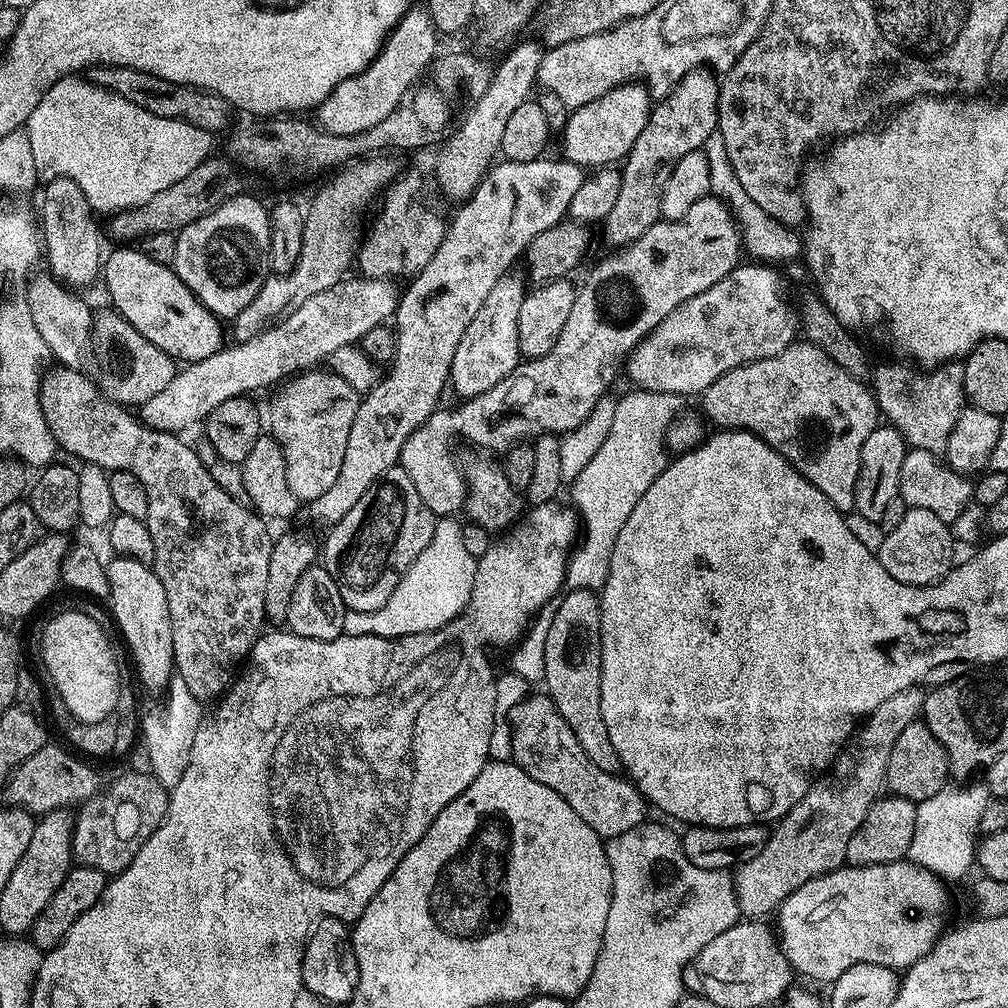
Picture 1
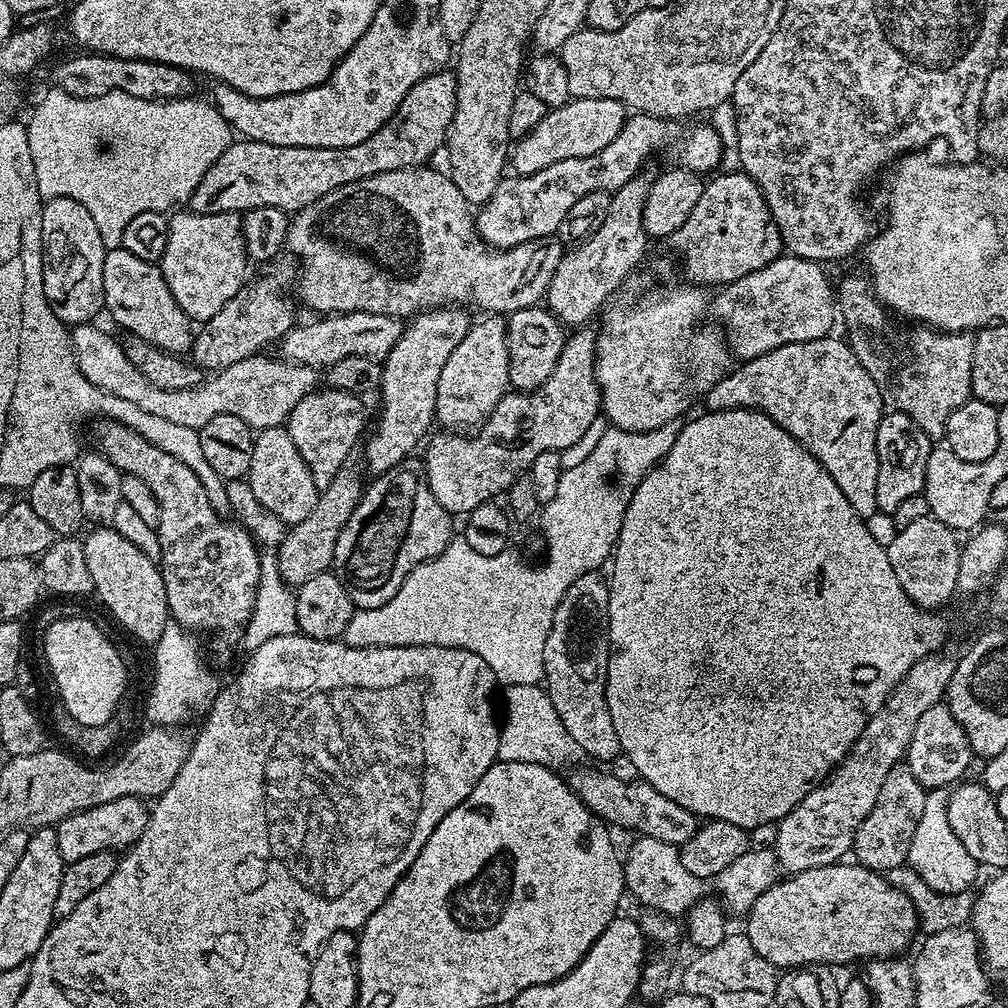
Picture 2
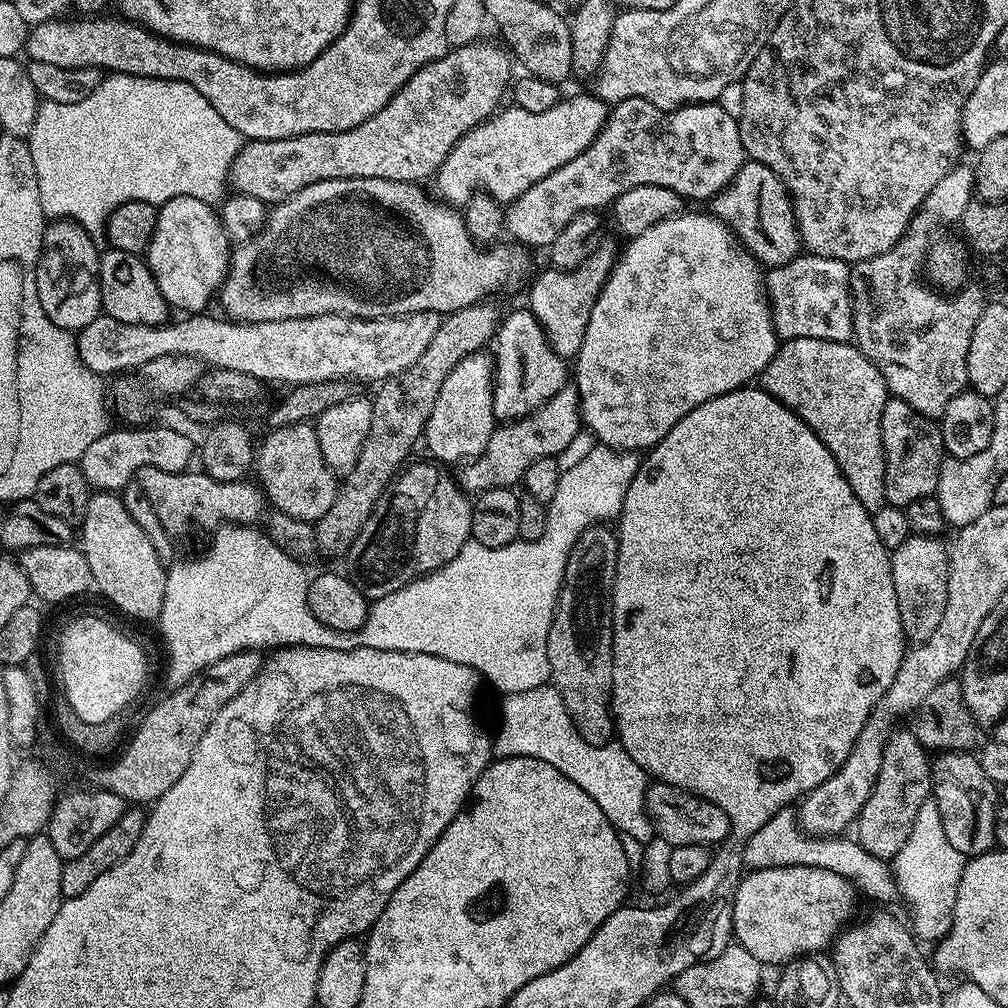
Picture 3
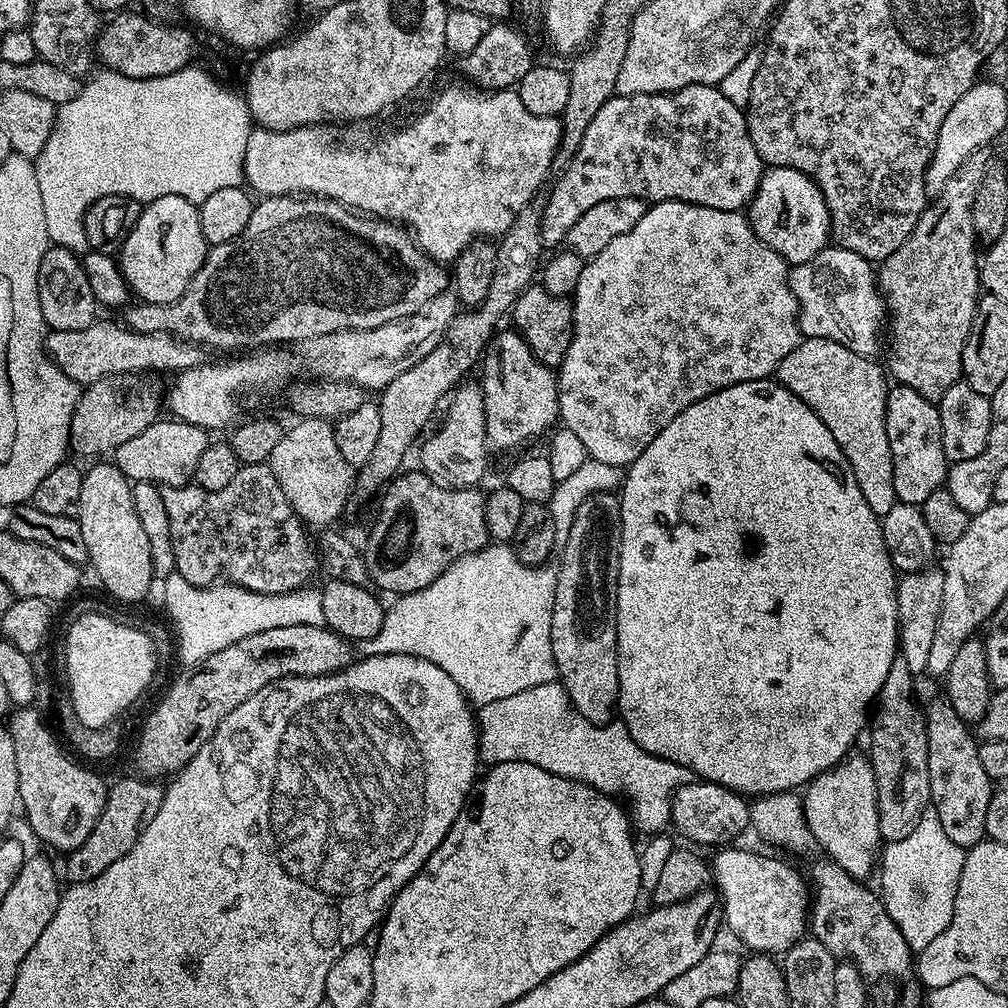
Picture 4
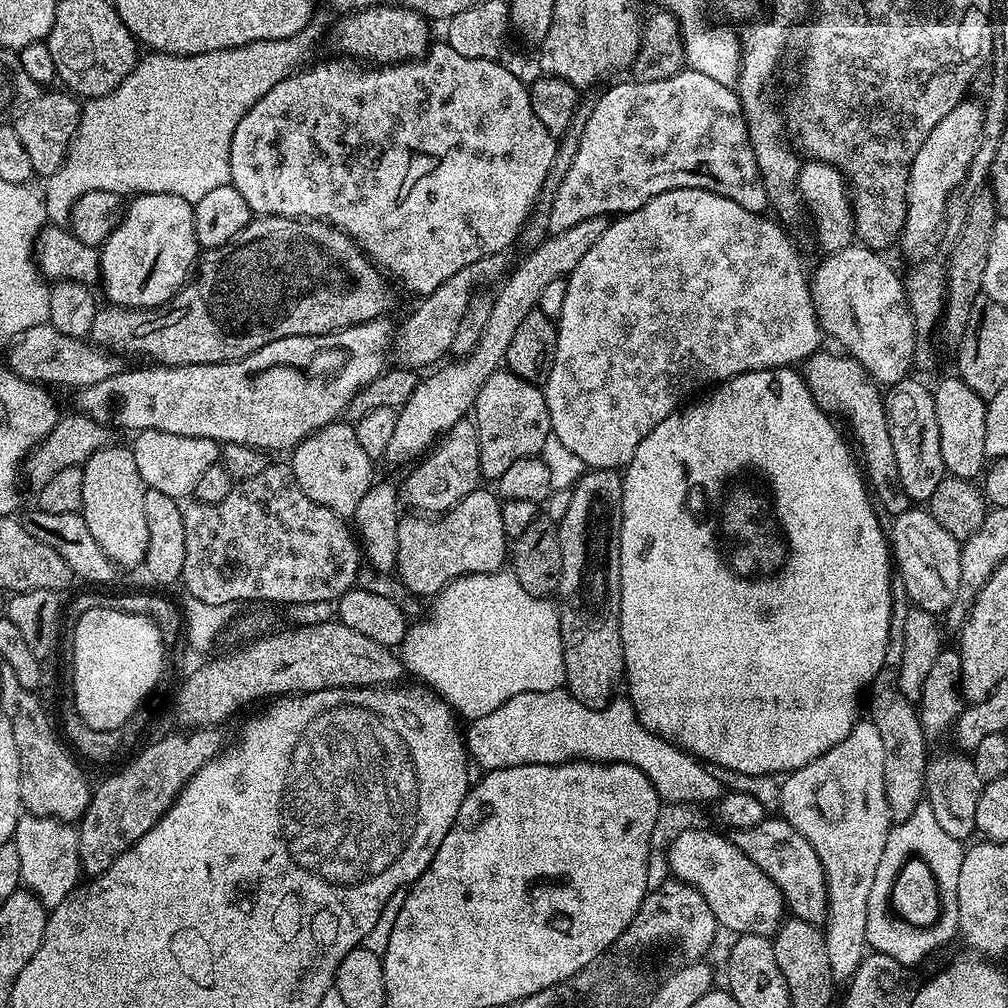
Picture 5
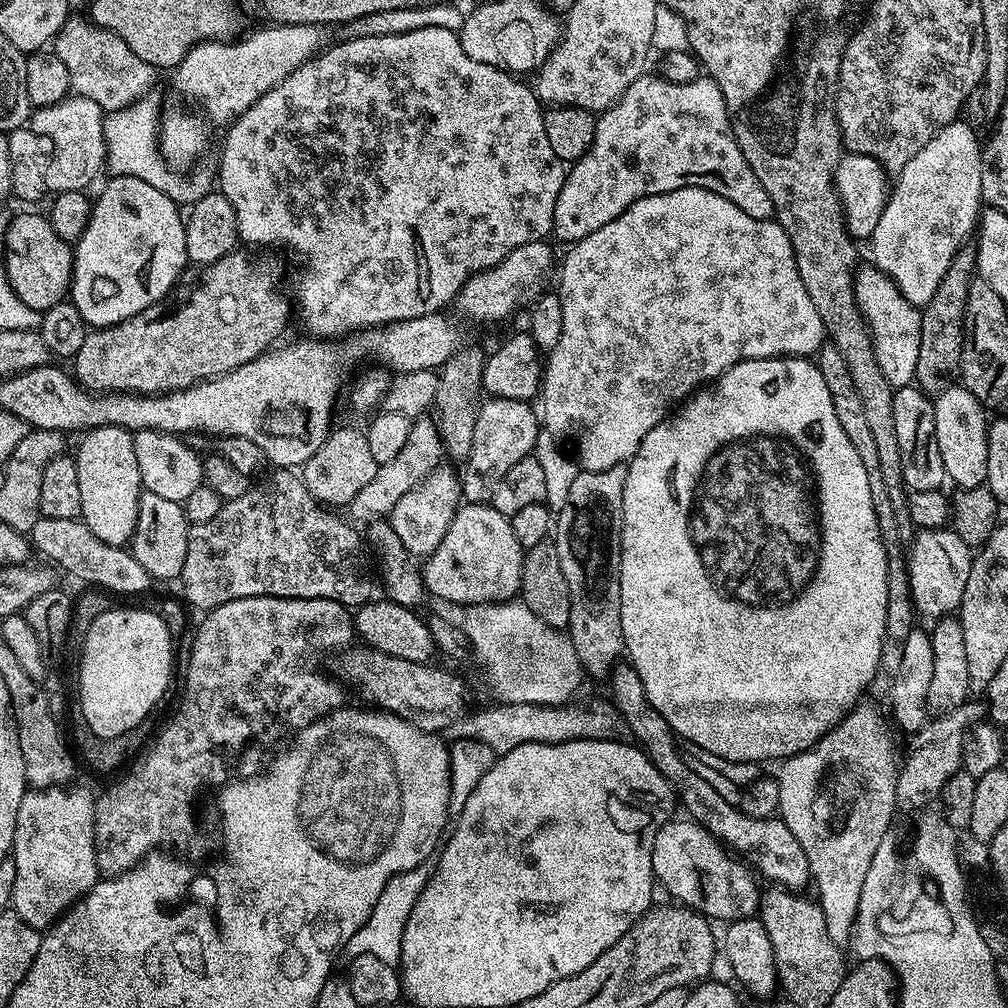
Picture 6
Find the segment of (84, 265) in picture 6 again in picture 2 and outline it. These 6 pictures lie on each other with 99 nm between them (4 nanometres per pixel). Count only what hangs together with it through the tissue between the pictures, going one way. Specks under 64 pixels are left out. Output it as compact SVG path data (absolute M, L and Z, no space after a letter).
M179 212L168 221L166 254L159 260L158 267L166 278L166 286L170 286L170 294L174 294L189 321L203 322L214 318L214 314L218 314L249 279L250 253L244 238L244 225L234 212Z

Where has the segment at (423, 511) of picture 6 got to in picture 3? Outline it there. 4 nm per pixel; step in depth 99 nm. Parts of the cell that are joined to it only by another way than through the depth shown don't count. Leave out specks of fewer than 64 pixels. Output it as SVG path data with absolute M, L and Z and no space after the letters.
M484 350L462 358L462 362L458 362L458 366L446 374L446 382L442 382L438 398L434 398L434 410L430 410L422 437L423 443L428 443L428 452L433 456L429 457L433 461L441 465L460 466L469 460L477 460L484 453L498 427L494 414L493 383L494 360Z

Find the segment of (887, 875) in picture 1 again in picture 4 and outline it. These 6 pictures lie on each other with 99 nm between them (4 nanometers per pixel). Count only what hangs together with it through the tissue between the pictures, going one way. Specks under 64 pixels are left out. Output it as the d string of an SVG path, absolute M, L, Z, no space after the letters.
M724 846L710 860L710 876L722 897L722 916L726 928L756 954L783 954L799 940L805 939L810 924L810 890L799 872L776 856L763 856L760 852L747 852L740 846Z

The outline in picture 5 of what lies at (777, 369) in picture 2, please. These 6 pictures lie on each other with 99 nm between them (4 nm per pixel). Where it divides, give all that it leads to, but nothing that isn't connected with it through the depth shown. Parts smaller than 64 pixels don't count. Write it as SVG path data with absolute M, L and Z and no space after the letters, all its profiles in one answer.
M827 350L817 352L815 356L808 357L802 368L802 375L808 383L810 394L823 412L836 418L845 416L848 419L848 424L860 443L859 455L862 457L862 468L866 473L871 495L875 503L881 509L884 507L889 512L888 516L893 518L906 511L910 507L910 501L906 490L902 490L902 478L898 478L898 461L894 459L894 442L890 442L882 388L858 361L847 354L839 355L835 356Z

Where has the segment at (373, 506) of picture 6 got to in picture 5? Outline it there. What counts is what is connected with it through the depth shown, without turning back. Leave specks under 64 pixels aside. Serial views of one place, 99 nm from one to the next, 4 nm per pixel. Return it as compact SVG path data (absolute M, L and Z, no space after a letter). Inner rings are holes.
M602 216L586 218L586 222L578 222L578 226L570 226L570 230L562 230L545 236L541 244L535 245L532 252L520 265L507 273L506 279L499 285L500 293L491 297L490 318L486 321L486 330L482 330L482 338L478 346L468 356L453 359L453 364L444 362L435 370L429 371L419 381L416 389L410 394L407 403L416 408L424 408L420 416L412 420L412 428L401 427L390 438L390 446L386 446L382 460L388 464L404 464L407 460L415 461L423 457L458 421L465 419L473 411L478 390L486 383L490 374L501 371L505 363L510 342L518 331L522 318L526 314L537 311L536 303L542 298L542 290L549 282L566 278L582 262L582 254L602 238L608 228L609 221ZM516 268L516 269L515 269ZM441 367L441 368L440 368ZM440 368L440 369L439 369ZM432 372L432 373L431 373ZM424 432L424 437L420 437ZM416 456L416 457L415 457Z

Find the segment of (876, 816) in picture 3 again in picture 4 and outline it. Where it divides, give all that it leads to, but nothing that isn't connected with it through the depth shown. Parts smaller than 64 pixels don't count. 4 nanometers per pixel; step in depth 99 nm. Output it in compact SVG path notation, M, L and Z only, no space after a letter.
M897 654L894 658L894 662L890 666L890 674L886 674L886 682L882 682L878 703L875 705L874 715L870 720L870 732L872 728L872 753L870 753L870 759L872 761L876 785L878 786L878 802L876 803L878 806L878 830L880 831L881 841L889 844L898 842L902 838L907 838L908 835L914 831L914 826L918 826L922 814L929 811L930 801L932 799L932 791L930 790L930 766L928 765L928 718L922 704L916 701L916 696L912 693L912 680L914 680L914 676L913 673L909 672L906 666L906 658L902 658Z

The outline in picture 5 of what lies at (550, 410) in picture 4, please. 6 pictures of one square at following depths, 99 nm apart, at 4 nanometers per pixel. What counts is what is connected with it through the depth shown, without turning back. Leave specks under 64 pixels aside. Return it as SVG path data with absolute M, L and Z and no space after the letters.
M501 370L490 374L474 405L474 423L480 451L480 474L485 481L495 482L514 462L540 456L546 438L552 435L552 423L543 391L518 374Z

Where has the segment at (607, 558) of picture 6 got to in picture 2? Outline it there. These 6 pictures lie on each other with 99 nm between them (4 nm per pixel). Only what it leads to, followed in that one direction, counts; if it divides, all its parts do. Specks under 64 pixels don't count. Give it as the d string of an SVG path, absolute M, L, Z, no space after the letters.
M595 571L574 578L574 582L570 582L570 590L566 590L562 602L558 602L554 622L546 638L542 684L550 702L554 702L554 710L558 710L558 718L562 718L562 726L566 726L566 734L570 734L577 749L584 751L585 748L596 760L612 760L615 756L619 757L621 751L604 693L608 673L608 580L600 575L599 571Z

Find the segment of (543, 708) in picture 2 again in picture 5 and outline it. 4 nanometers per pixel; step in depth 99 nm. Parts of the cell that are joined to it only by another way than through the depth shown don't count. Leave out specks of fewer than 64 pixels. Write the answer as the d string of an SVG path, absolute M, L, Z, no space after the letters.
M557 690L555 692L531 692L530 694L514 694L514 698L510 698L510 702L502 702L502 706L498 706L498 710L493 710L491 714L485 714L484 717L471 721L466 728L466 747L473 765L476 764L480 770L484 772L493 772L499 768L509 768L510 766L522 766L523 764L563 764L570 760L594 760L601 764L629 764L638 770L642 770L642 774L646 774L646 778L650 778L650 782L654 786L654 790L659 794L661 801L667 802L711 802L717 801L723 795L723 784L718 782L711 769L702 763L697 757L691 753L680 749L668 740L662 739L658 734L654 734L650 730L646 730L646 726L642 726L642 722L638 718L638 714L634 710L631 700L627 698L613 699L604 705L603 708L591 708L582 702L578 702L578 698L574 698L567 690Z

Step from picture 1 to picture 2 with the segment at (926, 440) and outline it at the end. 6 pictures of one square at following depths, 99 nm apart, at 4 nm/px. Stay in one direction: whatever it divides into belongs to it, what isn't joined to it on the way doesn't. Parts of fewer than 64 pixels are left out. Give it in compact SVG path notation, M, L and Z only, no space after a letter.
M864 274L848 276L838 284L838 316L848 327L850 350L874 378L885 409L914 418L933 442L943 441L950 414L972 396L973 337L966 332L937 332L897 318L876 299Z

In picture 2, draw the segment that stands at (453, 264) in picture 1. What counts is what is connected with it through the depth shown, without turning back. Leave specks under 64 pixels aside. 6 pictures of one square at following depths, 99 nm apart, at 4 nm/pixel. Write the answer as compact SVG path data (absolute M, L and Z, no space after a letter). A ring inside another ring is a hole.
M636 112L625 119L618 138L614 138L606 150L598 150L598 154L566 158L529 176L512 174L512 177L501 179L494 194L490 194L488 201L479 205L475 213L477 232L486 244L497 250L559 233L570 214L570 206L574 206L578 198L586 198L591 192L611 194L626 186L626 182L634 179L647 165L644 163L655 148L668 148L679 142L680 126L675 120L661 120L659 116ZM445 306L416 313L407 321L390 354L383 357L384 373L378 389L381 400L380 417L377 418L372 433L370 428L362 444L362 460L367 471L369 468L372 474L379 474L405 463L409 459L407 456L415 450L416 443L429 435L428 427L436 420L438 374L442 374L446 358L454 354L454 346L458 346L458 342L466 338L470 327L470 319L464 312L467 311L460 306Z

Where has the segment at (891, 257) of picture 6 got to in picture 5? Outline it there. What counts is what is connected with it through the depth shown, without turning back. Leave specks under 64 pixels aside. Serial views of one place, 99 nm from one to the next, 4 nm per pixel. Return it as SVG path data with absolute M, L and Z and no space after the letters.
M975 99L961 100L934 130L930 130L930 138L922 142L922 150L912 163L910 182L908 183L908 209L904 230L900 233L899 247L904 247L908 256L913 256L913 261L919 262L933 255L936 239L940 236L940 227L944 224L944 211L948 208L948 199L952 191L963 185L968 177L970 166L976 147L982 134L983 107Z

